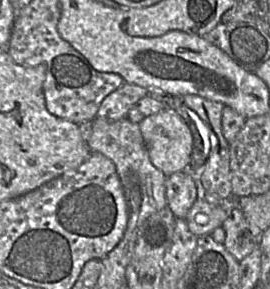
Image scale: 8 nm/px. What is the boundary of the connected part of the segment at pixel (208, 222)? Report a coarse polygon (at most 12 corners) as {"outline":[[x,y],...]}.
{"outline":[[199,197],[184,220],[199,237],[220,227],[226,205]]}

